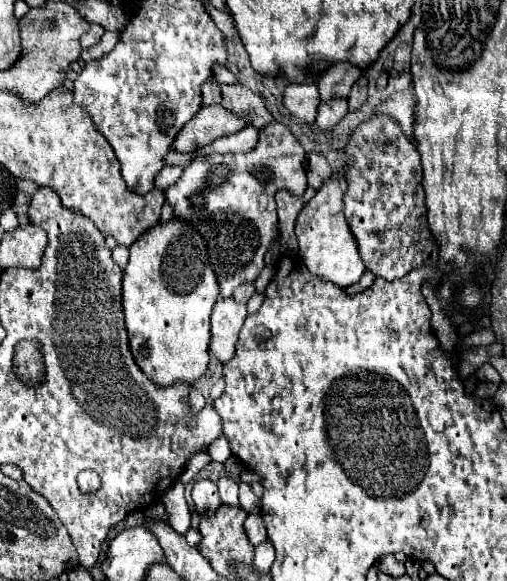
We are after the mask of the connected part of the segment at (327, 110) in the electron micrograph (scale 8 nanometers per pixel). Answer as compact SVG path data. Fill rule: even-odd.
M333 98L327 104L321 104L317 110L315 124L321 130L331 130L347 114L347 98Z

